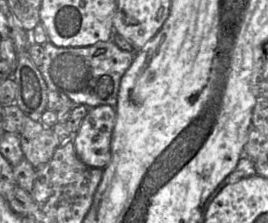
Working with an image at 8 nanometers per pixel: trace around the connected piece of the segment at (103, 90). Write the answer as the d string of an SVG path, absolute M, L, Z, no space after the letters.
M48 40L42 46L44 56L38 68L49 90L64 93L75 105L83 104L89 107L110 105L116 108L121 79L131 66L135 52L120 49L113 40L80 47L58 47Z

